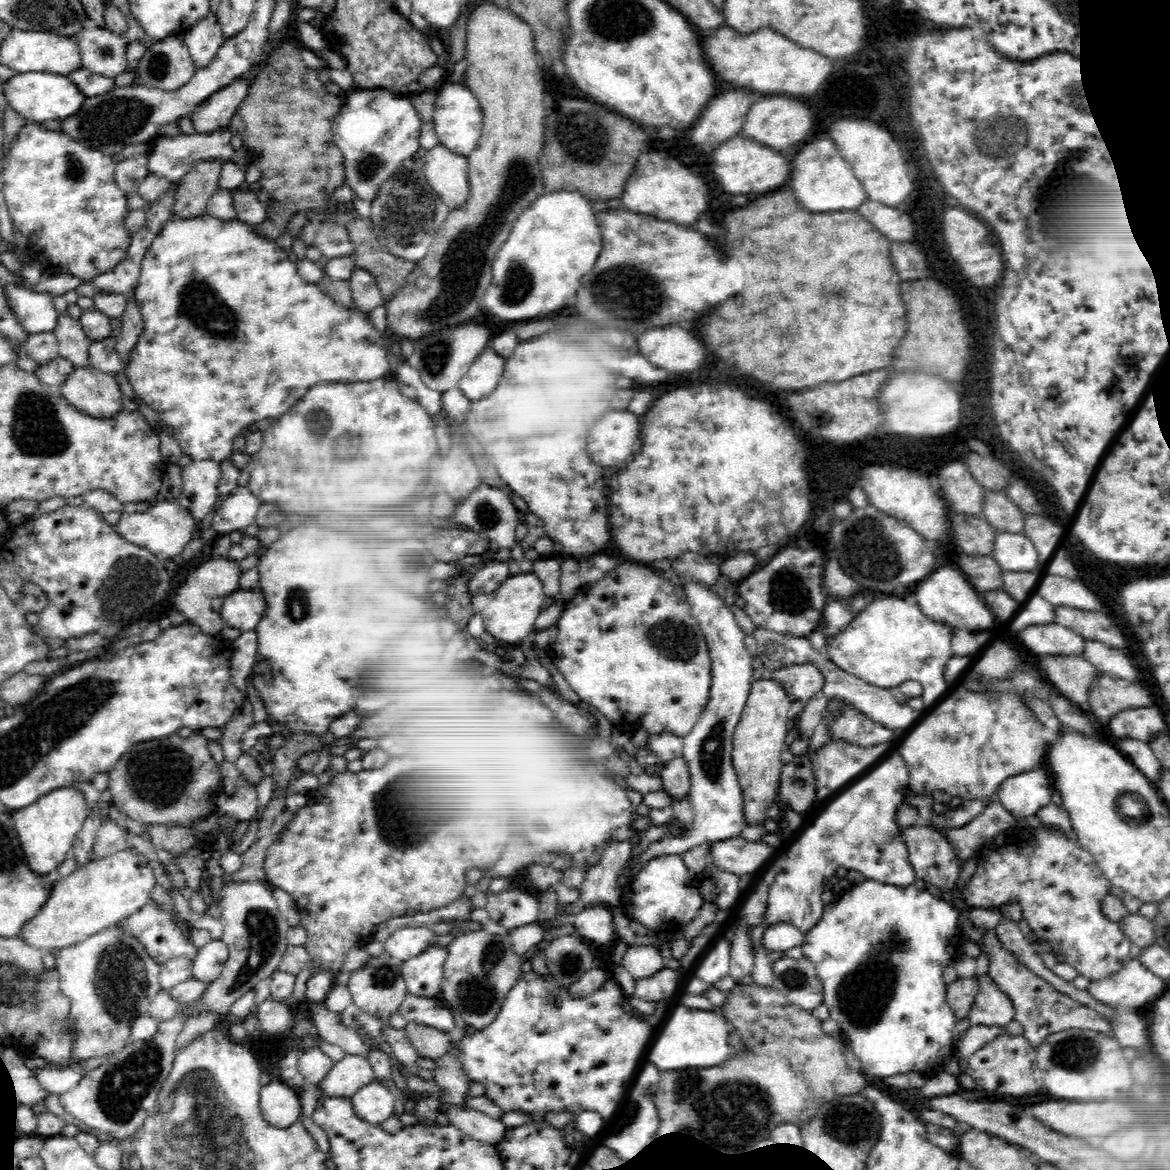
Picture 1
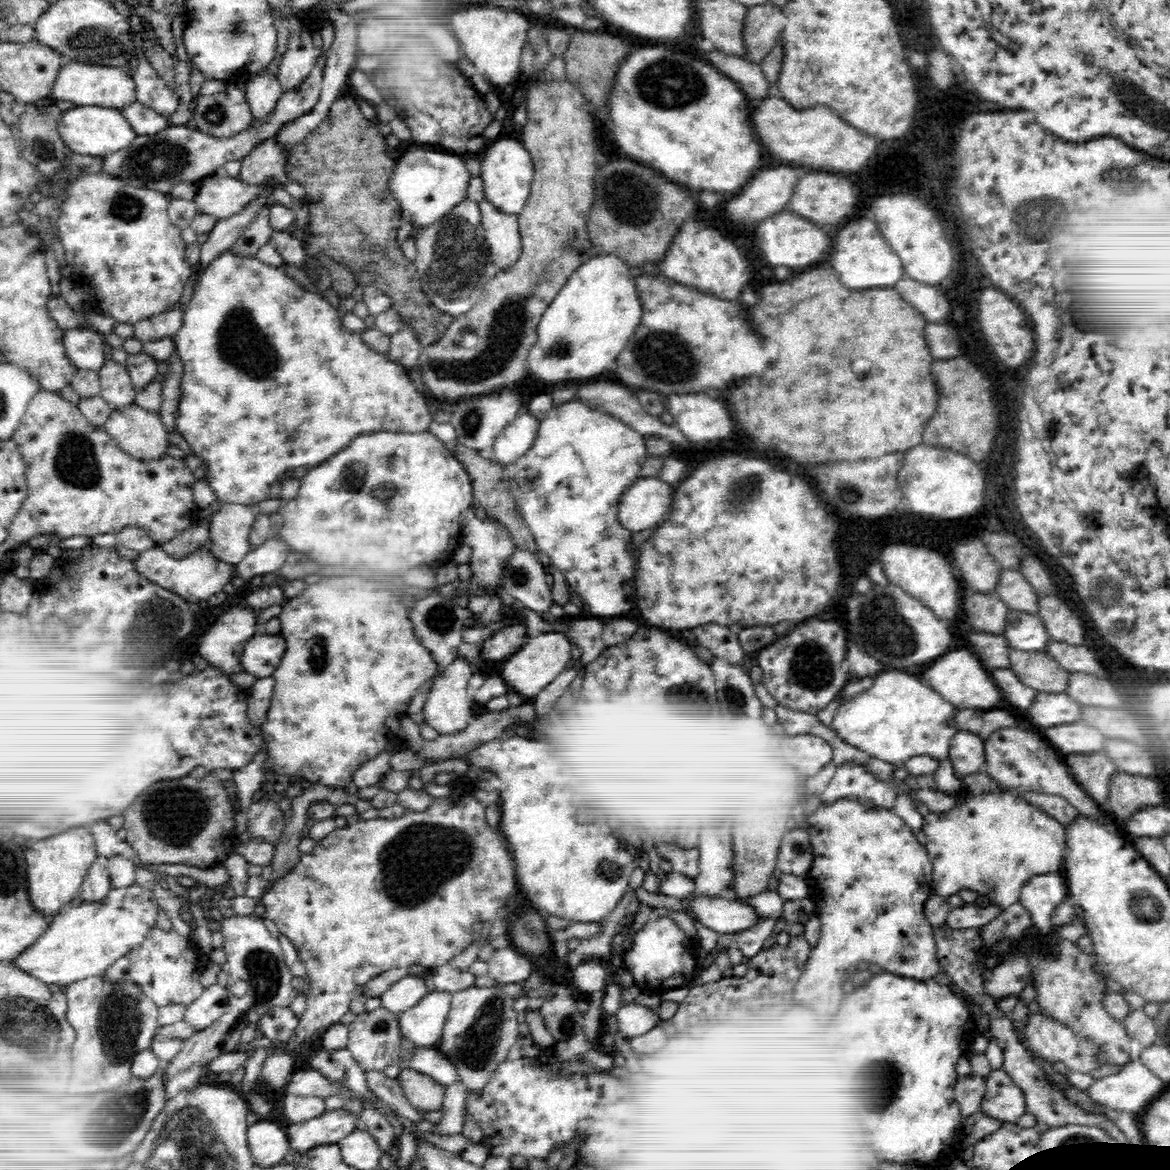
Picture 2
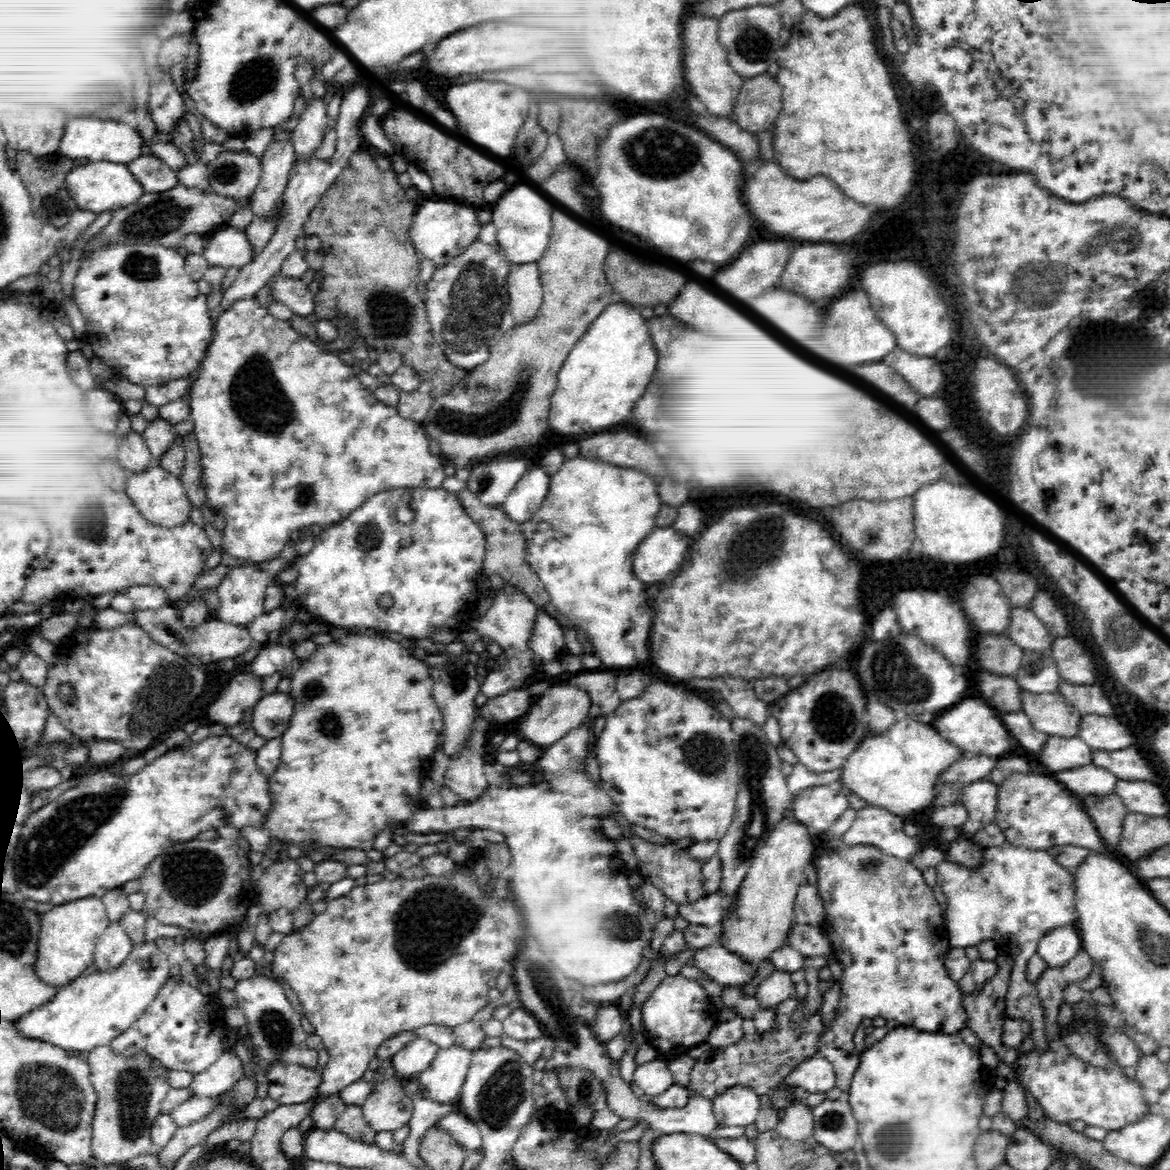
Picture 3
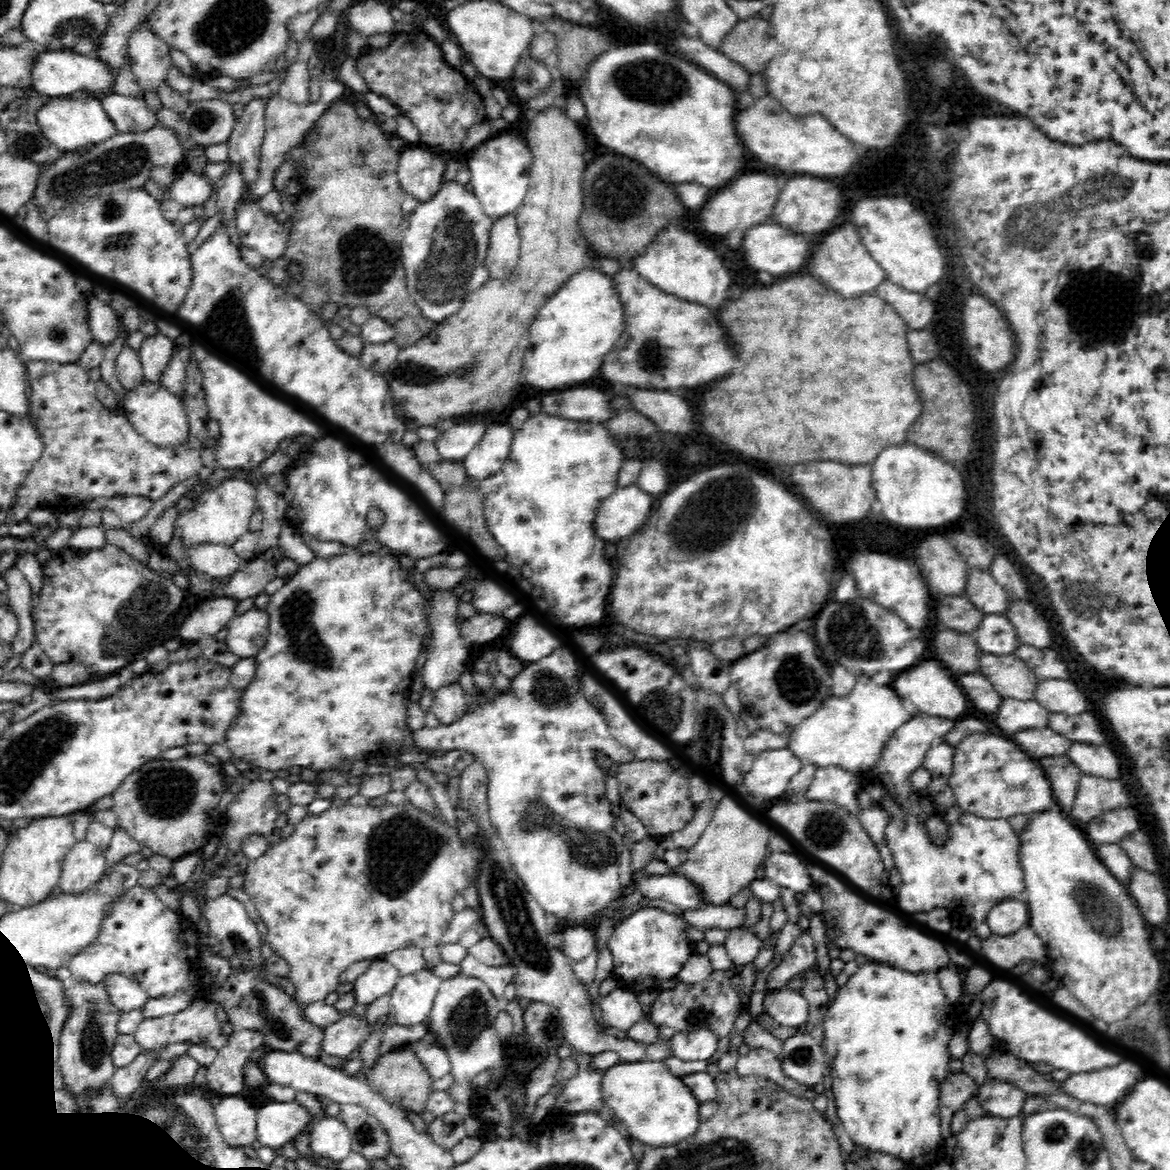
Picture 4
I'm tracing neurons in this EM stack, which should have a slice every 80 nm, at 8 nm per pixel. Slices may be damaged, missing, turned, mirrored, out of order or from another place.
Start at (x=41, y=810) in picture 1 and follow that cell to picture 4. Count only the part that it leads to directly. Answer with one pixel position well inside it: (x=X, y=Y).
(x=31, y=870)

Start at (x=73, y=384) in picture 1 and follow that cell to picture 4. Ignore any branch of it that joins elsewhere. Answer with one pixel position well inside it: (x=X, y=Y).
(x=161, y=418)

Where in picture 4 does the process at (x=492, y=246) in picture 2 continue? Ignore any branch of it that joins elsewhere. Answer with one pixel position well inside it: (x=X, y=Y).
(x=504, y=256)

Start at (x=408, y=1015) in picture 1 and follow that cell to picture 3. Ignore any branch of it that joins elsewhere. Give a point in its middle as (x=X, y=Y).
(x=468, y=1135)

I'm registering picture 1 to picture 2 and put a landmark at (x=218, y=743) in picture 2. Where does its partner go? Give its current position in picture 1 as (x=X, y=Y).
(x=198, y=702)

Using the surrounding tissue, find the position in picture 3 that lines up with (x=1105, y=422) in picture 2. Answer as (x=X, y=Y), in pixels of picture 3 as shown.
(x=1106, y=489)

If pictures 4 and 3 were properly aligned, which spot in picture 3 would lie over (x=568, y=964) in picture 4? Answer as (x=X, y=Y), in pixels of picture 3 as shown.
(x=599, y=1037)

